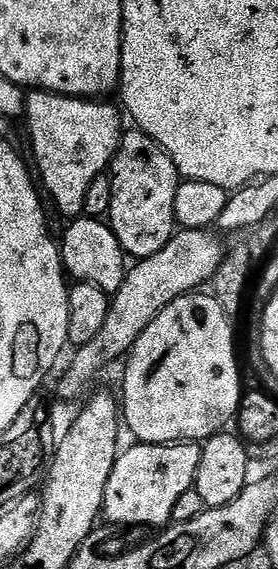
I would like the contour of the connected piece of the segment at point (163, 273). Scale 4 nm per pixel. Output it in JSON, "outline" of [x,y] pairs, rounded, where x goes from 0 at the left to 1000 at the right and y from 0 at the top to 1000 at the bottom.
{"outline":[[[651,401],[626,406],[622,417],[572,439],[572,446],[543,446],[525,457],[493,457],[453,476],[442,503],[403,515],[385,561],[356,587],[327,594],[302,608],[273,613],[259,622],[263,634],[248,649],[219,661],[205,675],[205,689],[234,703],[263,703],[273,696],[309,694],[306,680],[374,650],[388,640],[421,631],[460,627],[486,601],[543,573],[550,561],[615,531],[651,520],[705,515],[719,499],[763,494],[766,483],[788,475],[795,457],[809,452],[813,438],[795,436],[799,417],[777,406],[730,401]]]}

